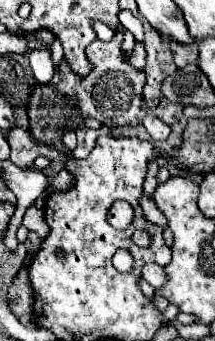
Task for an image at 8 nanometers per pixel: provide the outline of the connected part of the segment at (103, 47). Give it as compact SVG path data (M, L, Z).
M115 33L115 37L105 43L105 41L93 41L87 47L87 59L91 63L91 73L85 77L79 77L73 73L73 69L69 67L69 63L63 59L57 67L55 67L55 75L49 83L35 83L33 91L29 95L29 103L27 103L27 119L29 119L29 133L37 143L49 143L55 147L63 145L63 131L67 129L79 129L85 127L85 119L93 117L97 121L101 121L103 125L109 127L125 127L131 125L141 111L141 103L143 103L143 85L147 81L145 71L137 71L129 59L123 55L123 33Z

